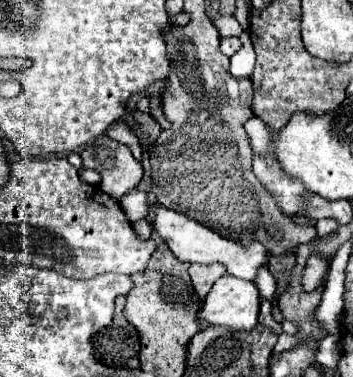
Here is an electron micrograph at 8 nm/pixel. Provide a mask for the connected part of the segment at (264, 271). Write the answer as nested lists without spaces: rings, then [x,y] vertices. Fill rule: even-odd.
[[[266,264],[258,268],[258,274],[254,278],[254,284],[258,286],[262,300],[274,300],[274,296],[276,296],[276,280],[270,274],[270,270],[268,270]]]

